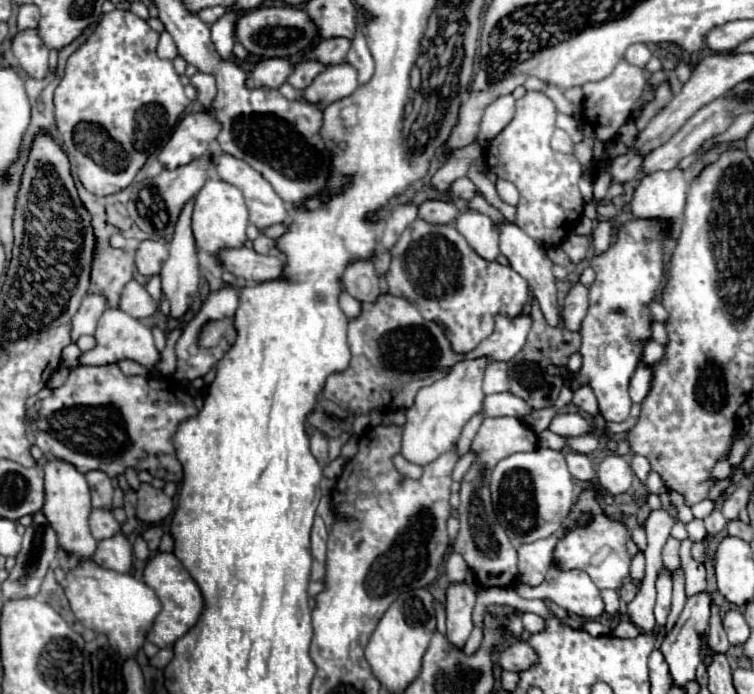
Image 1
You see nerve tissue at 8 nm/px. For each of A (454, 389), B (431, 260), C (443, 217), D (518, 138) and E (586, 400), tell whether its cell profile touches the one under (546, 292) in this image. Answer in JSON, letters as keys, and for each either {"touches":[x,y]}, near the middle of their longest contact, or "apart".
{"A":"apart","B":{"touches":[522,277]},"C":"apart","D":{"touches":[529,236]},"E":"apart"}

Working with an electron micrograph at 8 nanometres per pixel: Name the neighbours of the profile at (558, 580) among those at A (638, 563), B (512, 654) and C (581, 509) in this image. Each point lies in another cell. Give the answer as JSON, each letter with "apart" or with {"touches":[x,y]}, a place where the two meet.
{"A":"apart","B":"apart","C":{"touches":[581,571]}}

